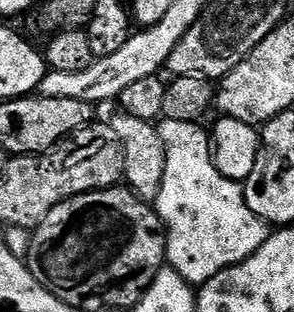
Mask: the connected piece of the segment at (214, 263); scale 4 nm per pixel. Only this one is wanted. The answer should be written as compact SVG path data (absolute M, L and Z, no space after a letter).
M163 120L157 126L166 144L164 183L156 208L166 225L166 260L188 284L200 287L222 269L248 259L266 242L268 226L251 211L243 186L220 175L214 166L209 132L192 121Z

